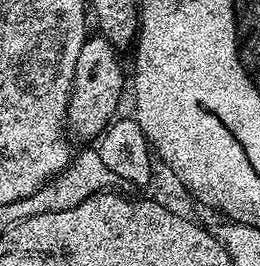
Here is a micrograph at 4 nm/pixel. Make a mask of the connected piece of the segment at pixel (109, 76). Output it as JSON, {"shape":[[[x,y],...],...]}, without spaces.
{"shape":[[[93,34],[85,39],[78,54],[78,62],[74,66],[72,89],[68,99],[66,128],[73,137],[76,135],[80,140],[95,141],[117,115],[116,107],[120,104],[120,95],[123,97],[126,92],[120,56],[121,53],[104,36]]]}

